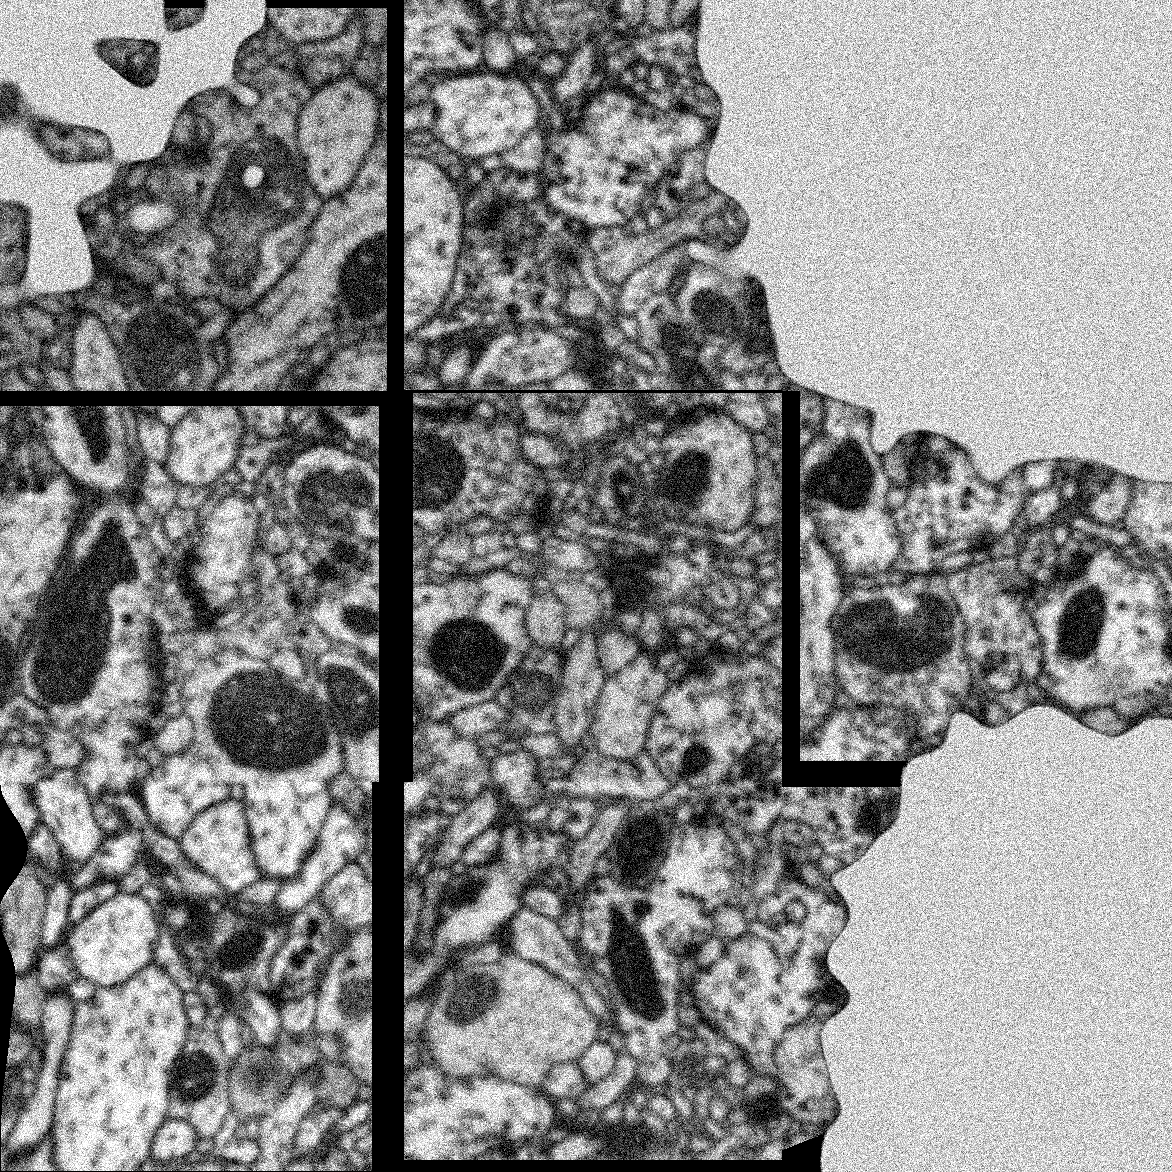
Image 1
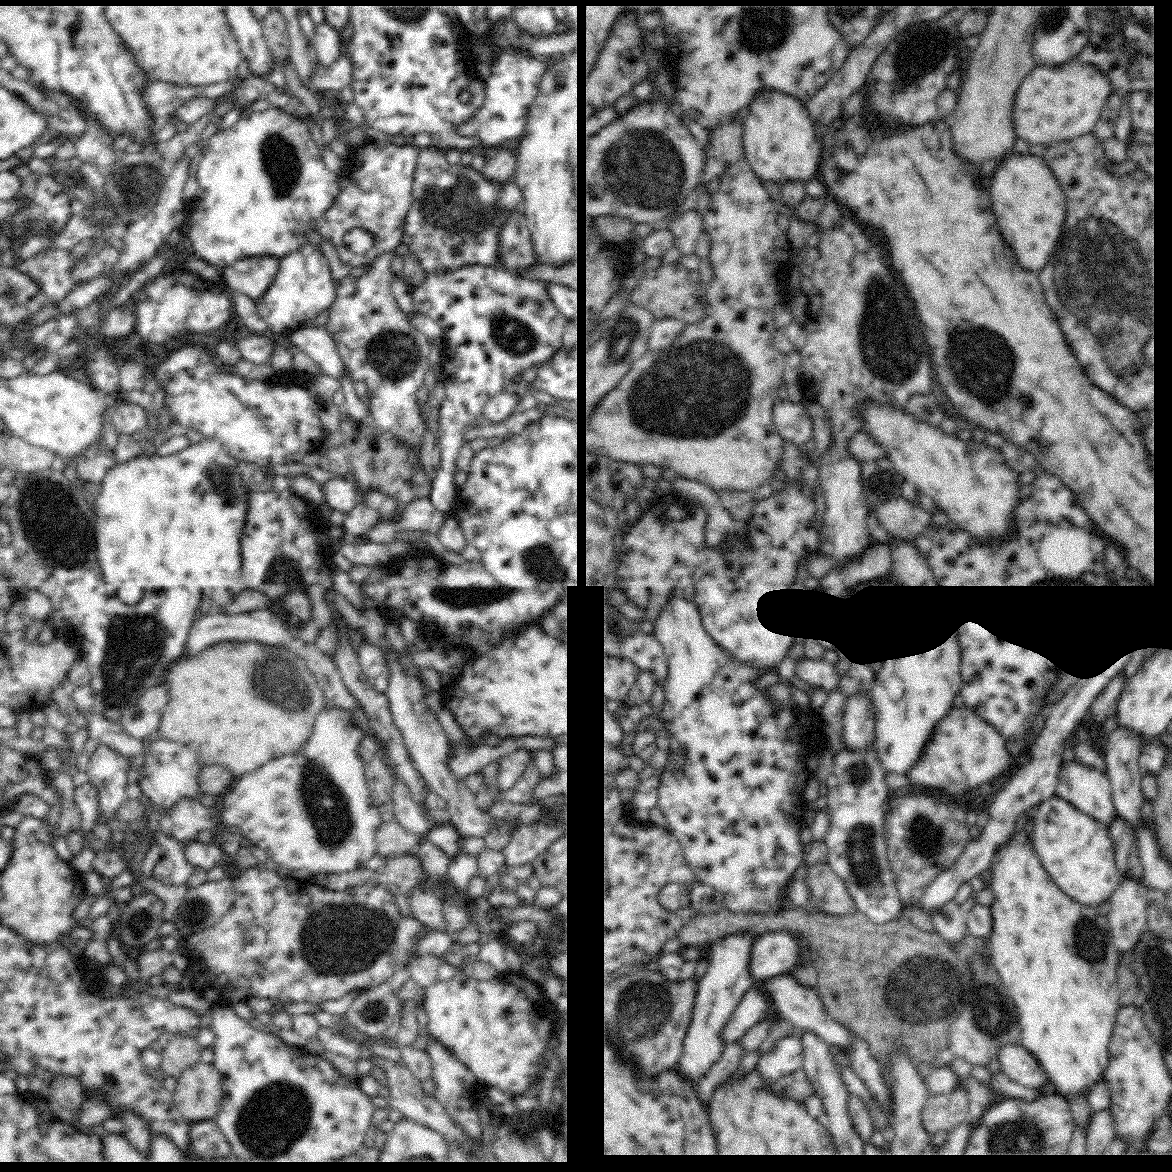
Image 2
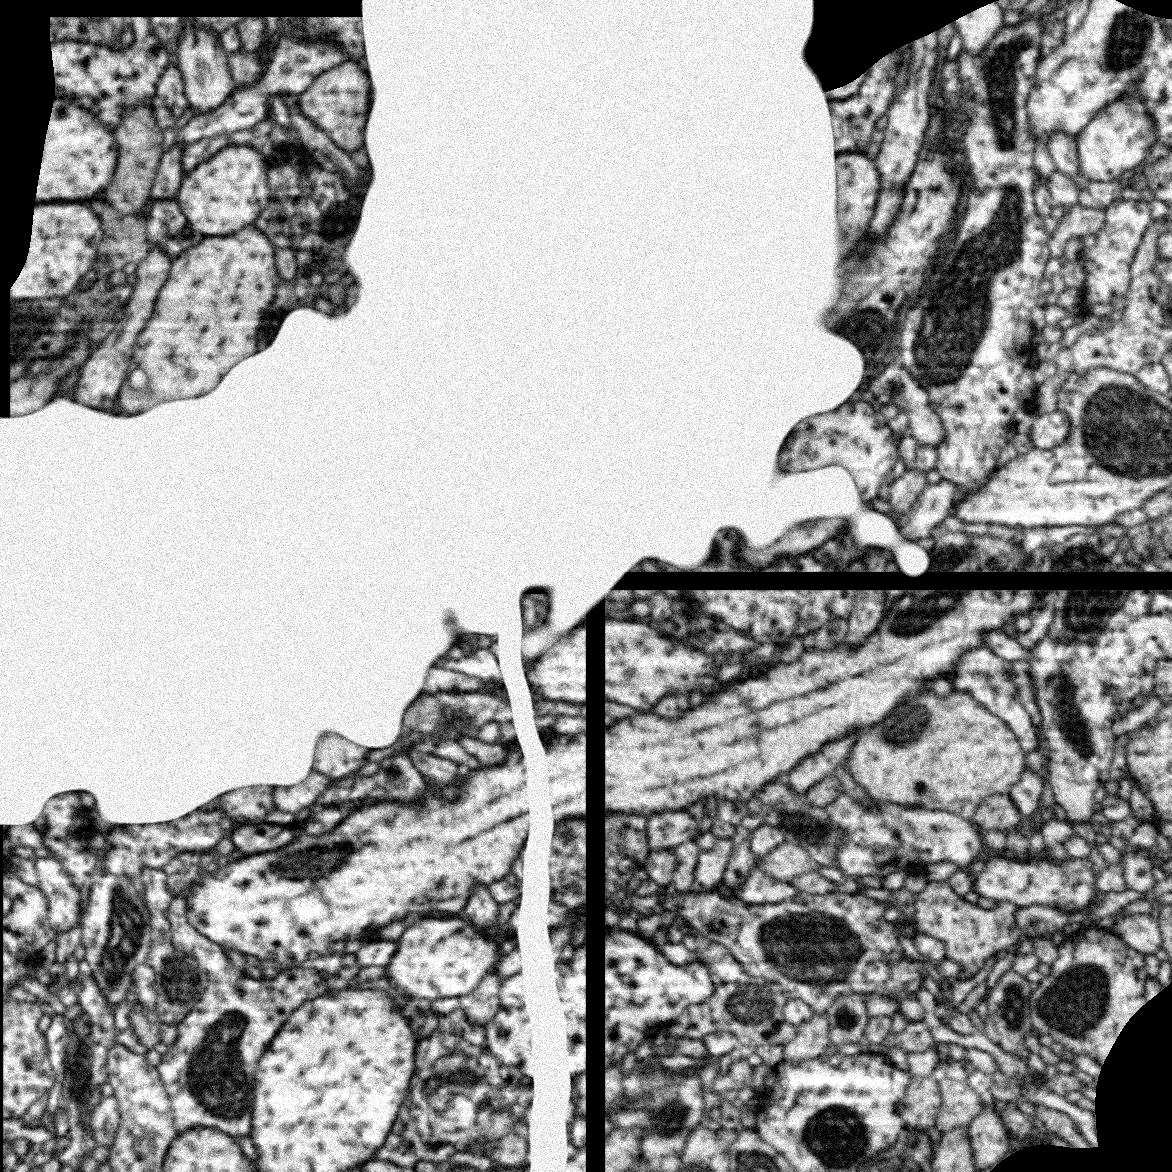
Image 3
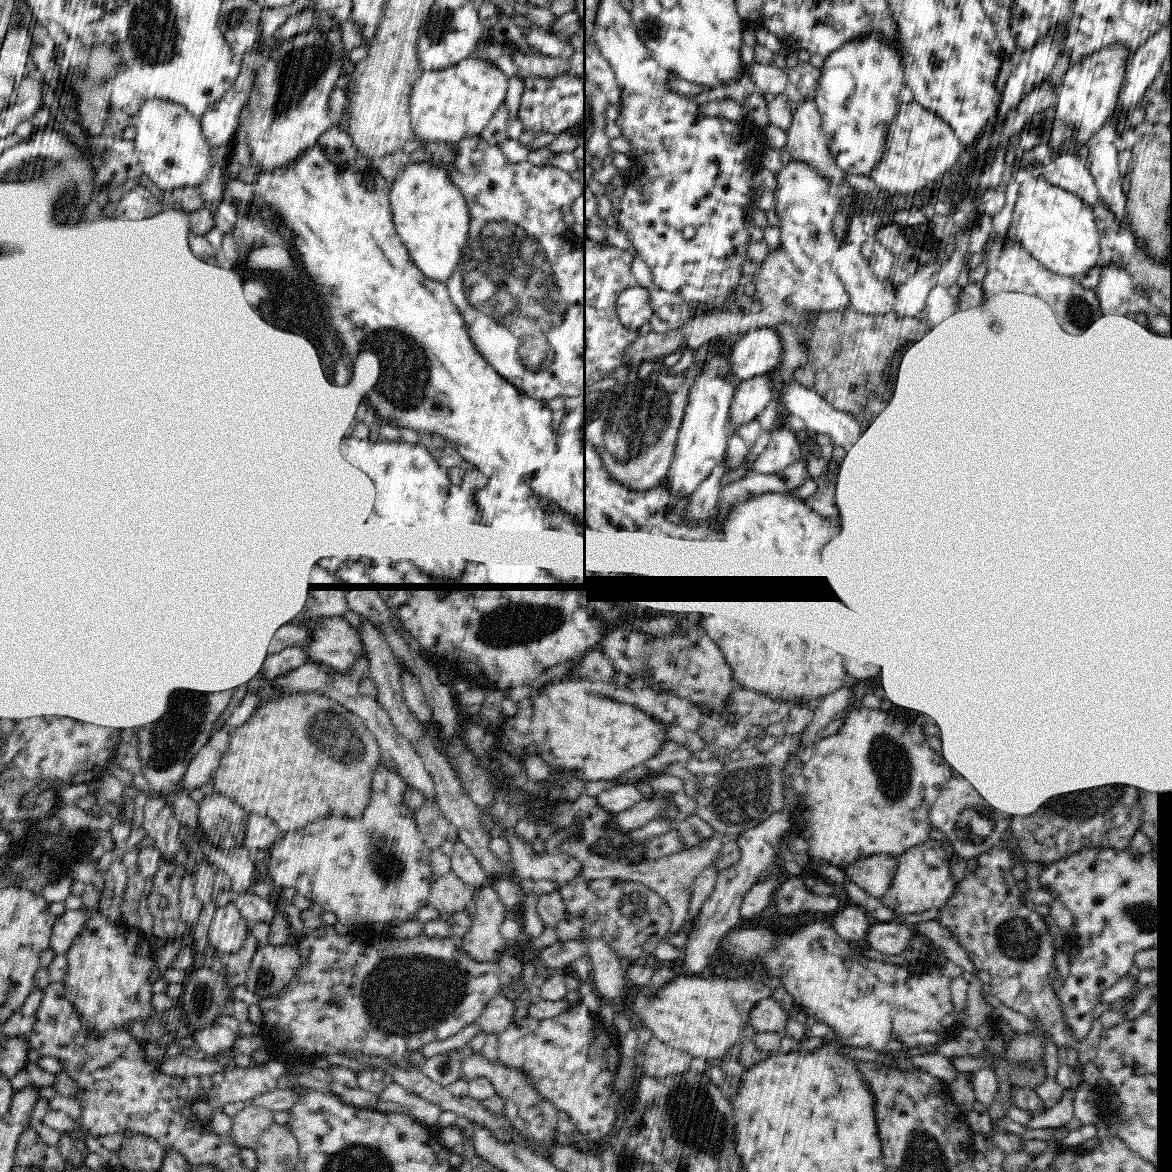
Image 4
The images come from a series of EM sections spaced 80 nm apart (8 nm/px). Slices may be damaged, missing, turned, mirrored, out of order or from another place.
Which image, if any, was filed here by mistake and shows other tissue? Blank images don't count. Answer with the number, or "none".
none

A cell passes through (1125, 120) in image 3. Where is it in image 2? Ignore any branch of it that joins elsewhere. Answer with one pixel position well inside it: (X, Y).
(779, 142)

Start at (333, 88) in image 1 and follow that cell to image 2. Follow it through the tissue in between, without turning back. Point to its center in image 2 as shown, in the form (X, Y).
(1030, 206)

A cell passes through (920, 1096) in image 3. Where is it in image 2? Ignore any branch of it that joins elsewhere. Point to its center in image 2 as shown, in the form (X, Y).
(199, 1092)

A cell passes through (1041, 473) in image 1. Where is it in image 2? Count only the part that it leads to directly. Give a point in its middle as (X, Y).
(337, 11)

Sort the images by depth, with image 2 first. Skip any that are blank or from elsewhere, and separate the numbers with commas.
2, 4, 1, 3

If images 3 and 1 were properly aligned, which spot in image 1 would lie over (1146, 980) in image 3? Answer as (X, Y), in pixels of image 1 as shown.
(753, 455)

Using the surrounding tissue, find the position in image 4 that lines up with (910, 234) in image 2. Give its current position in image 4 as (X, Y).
(314, 243)

